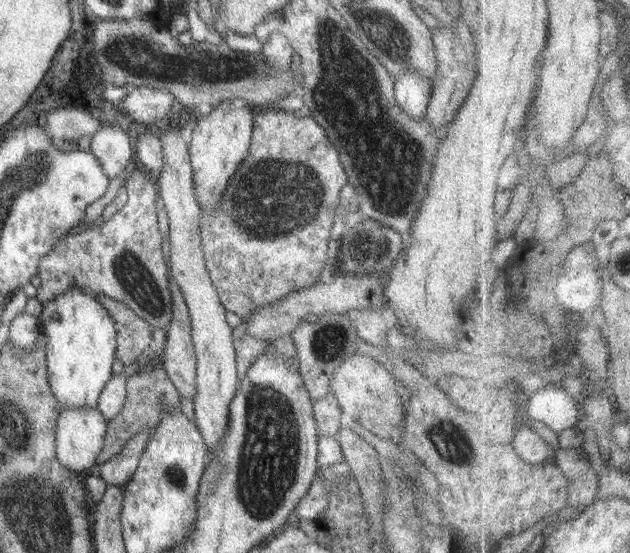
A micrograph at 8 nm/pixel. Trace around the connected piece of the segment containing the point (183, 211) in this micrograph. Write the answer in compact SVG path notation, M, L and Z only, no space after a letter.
M178 129L172 131L165 131L159 133L158 138L161 142L161 147L163 147L163 157L164 157L164 166L162 169L162 175L157 178L157 194L163 199L163 204L165 204L165 209L167 210L167 215L169 215L169 245L171 247L171 255L169 255L169 266L172 274L172 278L176 281L176 284L180 287L182 294L184 295L185 303L187 304L190 318L192 319L192 340L194 343L194 349L197 359L197 369L196 369L196 390L197 393L192 397L192 402L194 403L194 422L197 424L197 427L200 429L201 435L205 443L208 445L209 449L209 460L210 453L214 450L214 447L224 438L224 435L227 433L227 424L229 421L229 404L231 400L236 397L237 390L237 369L236 369L236 352L234 349L234 339L232 338L233 328L227 323L226 320L226 309L221 303L220 297L218 296L216 287L212 284L212 279L210 278L210 273L207 271L204 253L202 250L202 239L200 237L200 222L201 220L201 209L198 203L198 197L195 197L195 189L193 189L193 180L191 176L192 165L190 162L189 155L189 145L185 143L182 139L182 135L178 133Z

